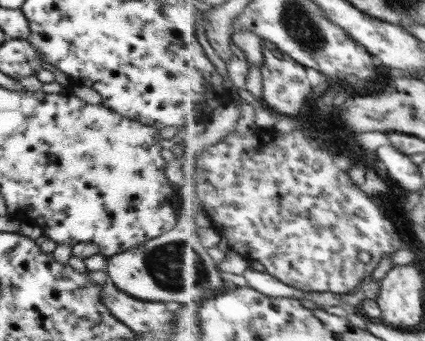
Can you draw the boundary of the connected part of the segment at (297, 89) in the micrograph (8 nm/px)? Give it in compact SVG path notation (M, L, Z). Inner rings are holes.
M265 38L264 52L267 58L262 68L265 80L266 106L272 112L278 113L280 117L287 115L294 118L303 112L304 104L306 104L308 96L312 94L312 82L308 78L308 67L282 50L277 43L265 40Z

